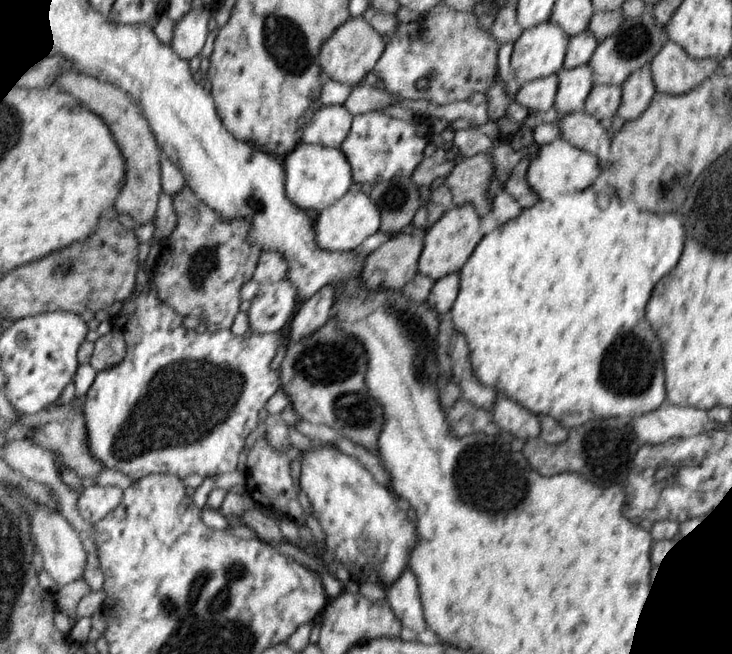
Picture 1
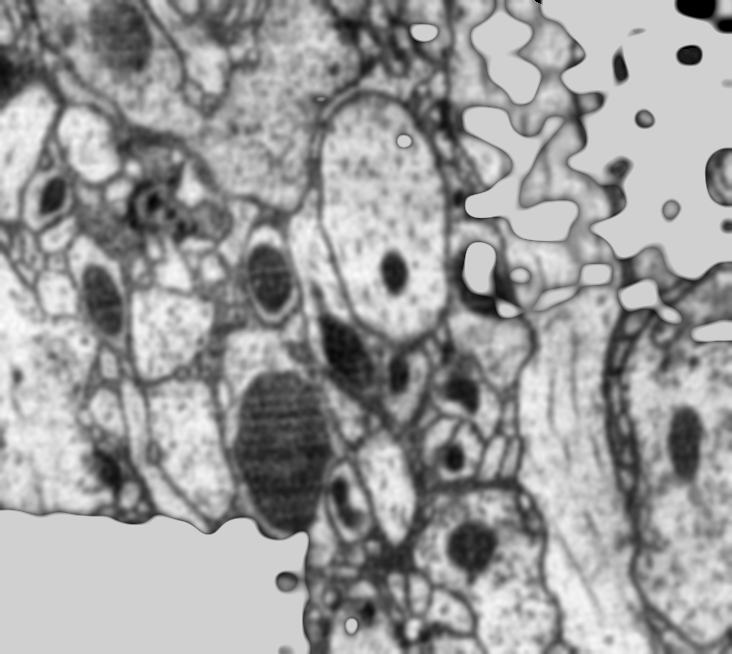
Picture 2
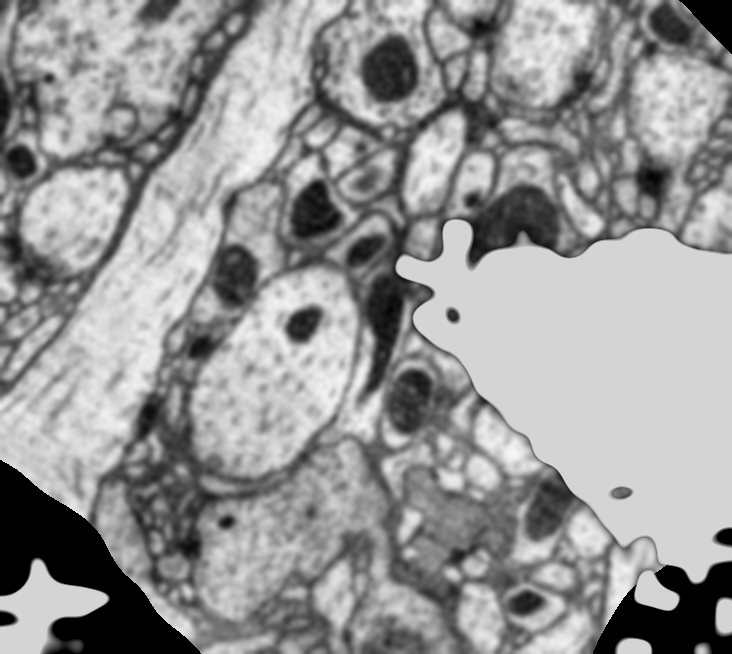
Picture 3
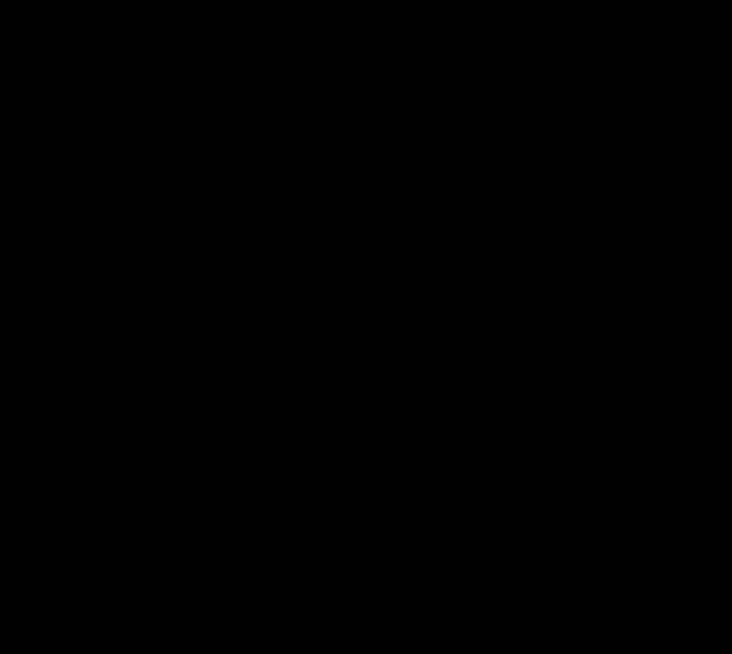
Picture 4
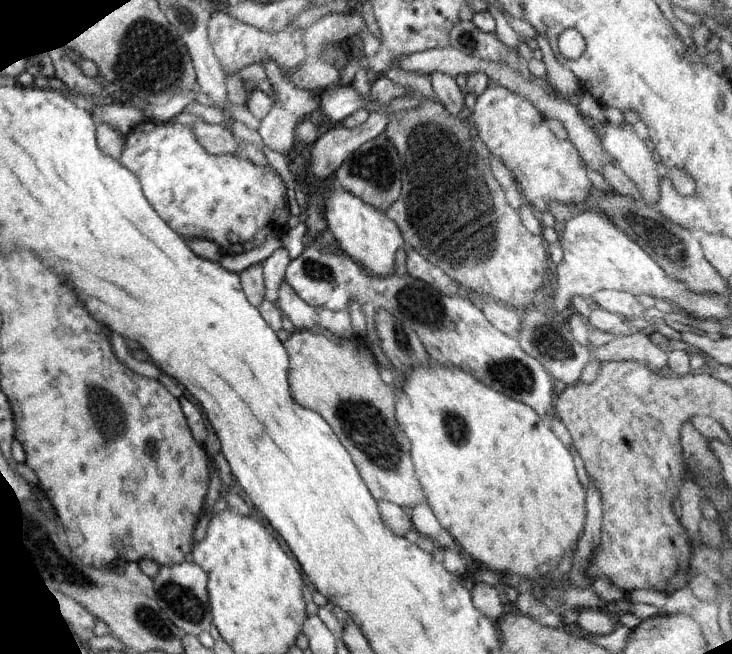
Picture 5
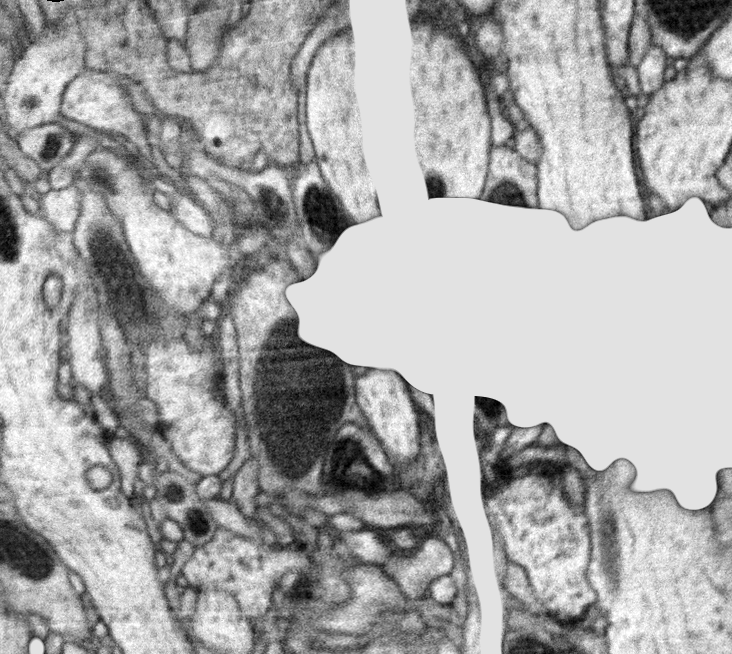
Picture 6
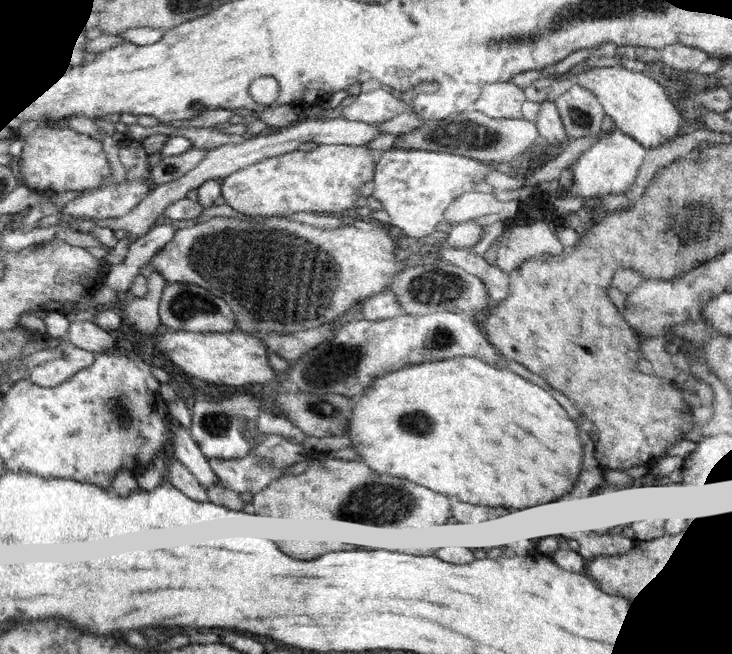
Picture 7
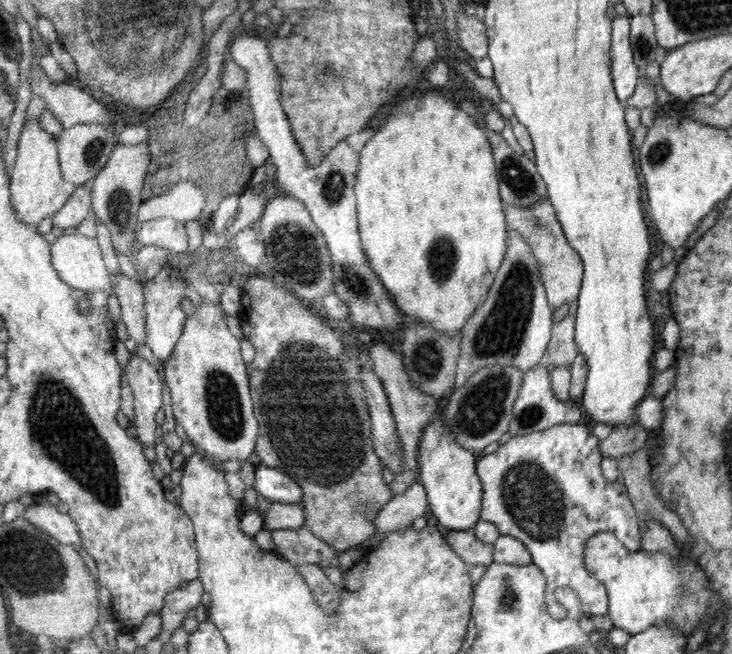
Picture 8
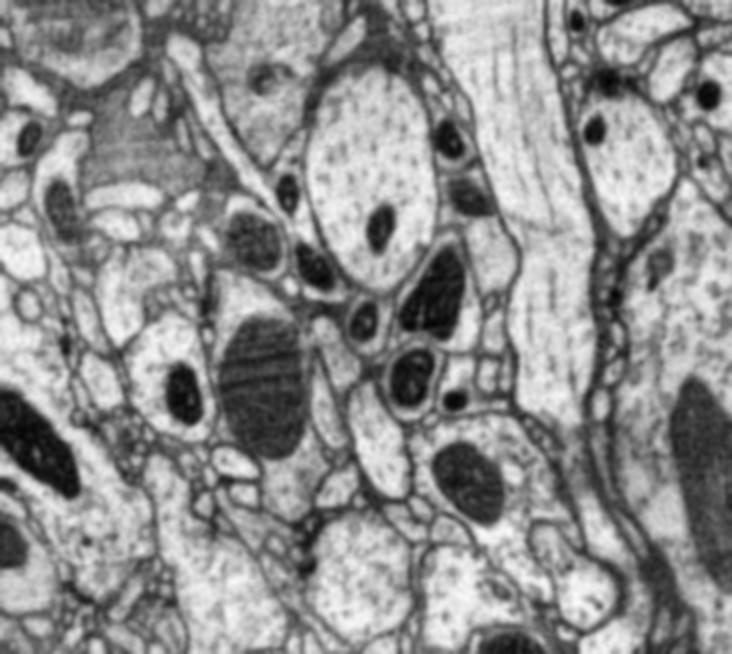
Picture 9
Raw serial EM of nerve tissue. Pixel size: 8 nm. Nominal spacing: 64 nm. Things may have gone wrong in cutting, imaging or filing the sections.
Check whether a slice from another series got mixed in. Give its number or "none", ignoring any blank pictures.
1

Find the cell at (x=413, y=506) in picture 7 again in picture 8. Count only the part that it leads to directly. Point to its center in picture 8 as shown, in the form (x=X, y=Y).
(x=564, y=270)

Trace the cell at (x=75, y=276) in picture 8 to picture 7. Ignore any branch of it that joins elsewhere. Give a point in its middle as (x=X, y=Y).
(x=503, y=101)

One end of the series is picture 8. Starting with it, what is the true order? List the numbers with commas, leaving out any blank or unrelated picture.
8, 9, 3, 2, 7, 5, 6

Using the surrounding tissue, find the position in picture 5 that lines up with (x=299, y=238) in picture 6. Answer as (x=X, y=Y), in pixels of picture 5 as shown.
(x=519, y=338)

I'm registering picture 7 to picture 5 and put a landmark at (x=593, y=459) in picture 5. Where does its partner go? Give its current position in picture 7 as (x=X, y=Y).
(x=557, y=376)

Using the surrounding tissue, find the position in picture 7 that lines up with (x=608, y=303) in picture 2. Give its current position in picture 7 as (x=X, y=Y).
(x=312, y=631)

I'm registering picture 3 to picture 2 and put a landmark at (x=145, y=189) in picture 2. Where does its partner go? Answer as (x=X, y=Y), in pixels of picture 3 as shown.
(x=450, y=546)

